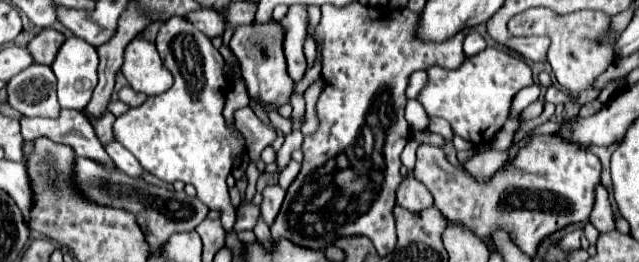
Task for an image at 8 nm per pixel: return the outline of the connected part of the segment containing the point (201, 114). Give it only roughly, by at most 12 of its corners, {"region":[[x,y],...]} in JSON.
{"region":[[183,16],[155,44],[175,82],[113,136],[159,180],[193,184],[231,234],[245,150],[225,62]]}

